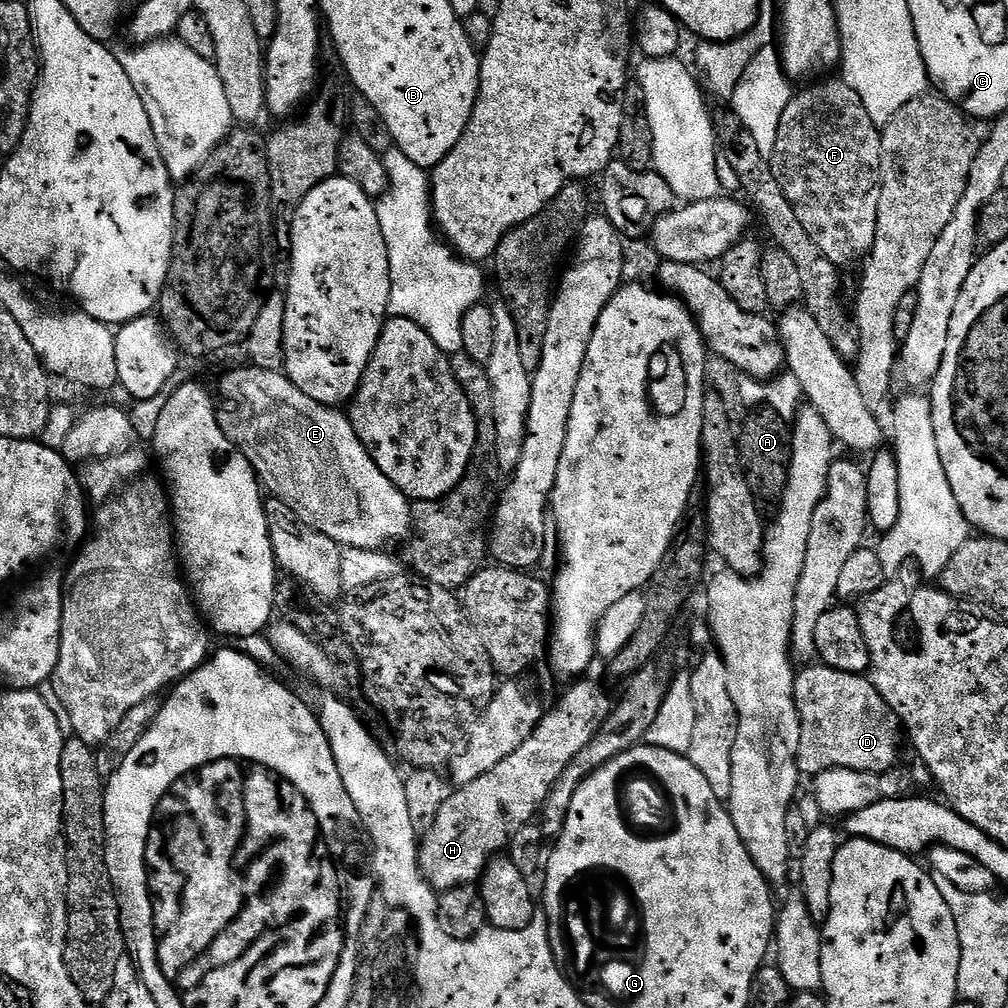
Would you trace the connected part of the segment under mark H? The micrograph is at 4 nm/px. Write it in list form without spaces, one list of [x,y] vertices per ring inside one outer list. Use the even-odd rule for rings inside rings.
[[[577,679],[573,688],[565,690],[564,697],[549,712],[547,709],[541,715],[540,723],[530,738],[526,738],[526,742],[522,742],[522,746],[518,746],[510,758],[498,762],[494,770],[486,770],[482,778],[474,778],[474,782],[461,784],[449,791],[446,802],[442,802],[442,810],[438,810],[434,818],[434,826],[430,826],[430,830],[423,833],[419,841],[420,869],[426,883],[437,893],[463,884],[476,884],[483,877],[490,861],[499,853],[496,851],[499,848],[507,849],[516,831],[537,819],[540,809],[544,807],[544,800],[550,794],[554,782],[558,782],[562,770],[566,770],[566,766],[574,762],[578,750],[582,750],[582,746],[586,746],[594,734],[598,734],[602,722],[606,722],[612,713],[614,700],[608,697],[608,692],[602,685],[588,679]]]

